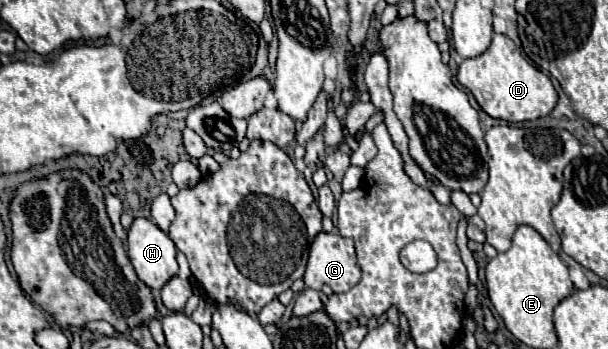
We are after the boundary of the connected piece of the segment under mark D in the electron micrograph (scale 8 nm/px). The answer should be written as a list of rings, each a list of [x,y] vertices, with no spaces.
[[[495,34],[491,46],[481,56],[463,60],[457,72],[457,80],[475,96],[479,106],[489,116],[505,122],[525,122],[543,118],[557,104],[557,92],[549,76],[529,64],[513,44],[513,40],[505,34]]]

